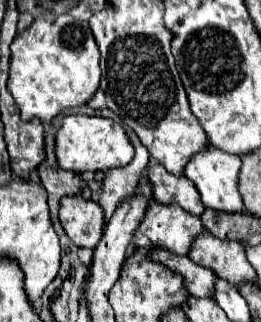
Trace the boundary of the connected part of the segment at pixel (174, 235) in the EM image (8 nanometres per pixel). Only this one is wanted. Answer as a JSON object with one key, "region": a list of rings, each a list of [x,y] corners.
{"region":[[[154,199],[148,203],[148,211],[138,229],[152,241],[152,245],[176,255],[188,255],[194,237],[204,233],[200,217],[194,217],[176,205],[156,203]]]}

